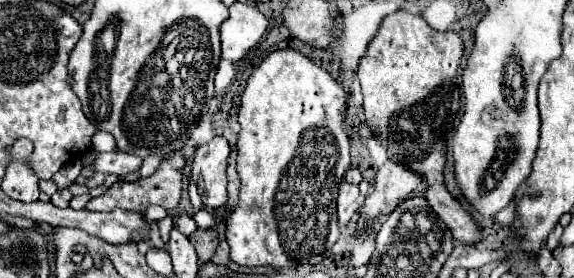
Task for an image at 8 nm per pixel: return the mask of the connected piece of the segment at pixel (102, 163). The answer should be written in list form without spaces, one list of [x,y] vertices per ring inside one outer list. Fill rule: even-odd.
[[[114,150],[108,154],[98,154],[96,162],[90,168],[82,168],[82,176],[90,178],[94,172],[106,172],[106,174],[116,174],[116,176],[124,176],[128,172],[134,172],[142,166],[140,156],[122,152],[122,150]]]

